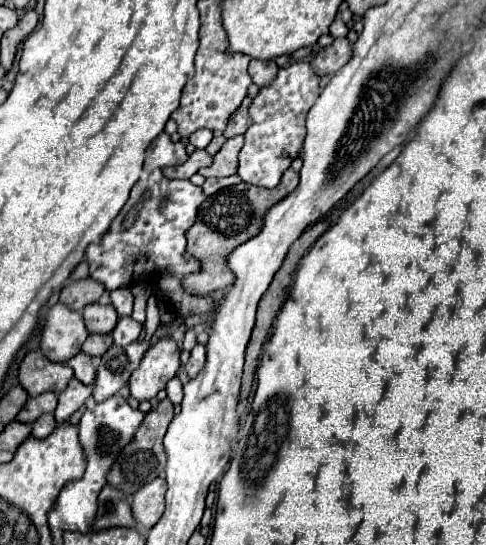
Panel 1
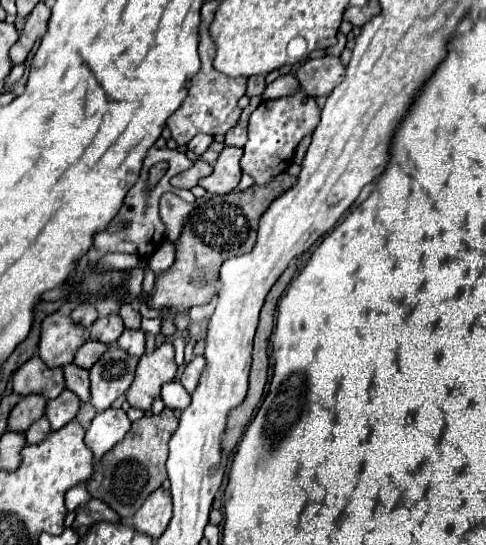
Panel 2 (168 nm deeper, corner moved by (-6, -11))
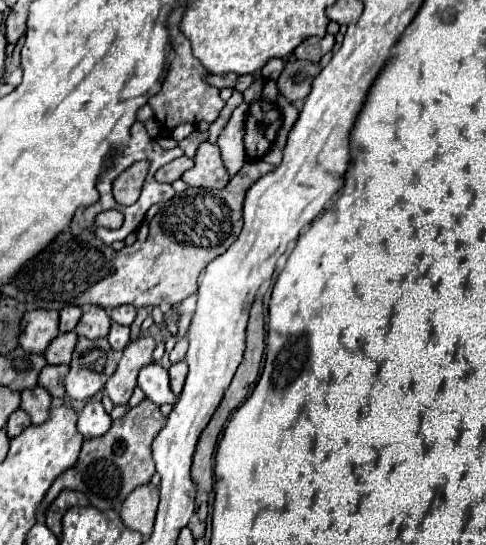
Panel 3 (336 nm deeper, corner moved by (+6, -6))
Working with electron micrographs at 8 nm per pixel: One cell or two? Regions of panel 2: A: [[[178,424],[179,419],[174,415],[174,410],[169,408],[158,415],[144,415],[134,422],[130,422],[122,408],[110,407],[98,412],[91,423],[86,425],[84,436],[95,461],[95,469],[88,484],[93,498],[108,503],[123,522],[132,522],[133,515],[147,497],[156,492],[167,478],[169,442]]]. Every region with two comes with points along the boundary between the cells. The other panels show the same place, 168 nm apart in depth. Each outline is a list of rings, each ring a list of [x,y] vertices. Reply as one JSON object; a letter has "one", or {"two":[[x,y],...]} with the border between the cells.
{"A":{"two":[[132,422],[123,438],[95,464]]}}

